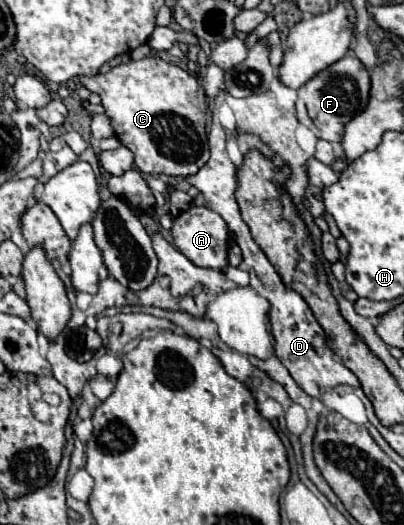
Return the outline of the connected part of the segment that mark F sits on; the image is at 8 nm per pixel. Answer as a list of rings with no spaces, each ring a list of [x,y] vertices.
[[[345,56],[325,70],[317,72],[297,90],[297,118],[313,130],[313,134],[331,144],[341,142],[345,124],[361,114],[369,102],[369,72],[357,56]]]

